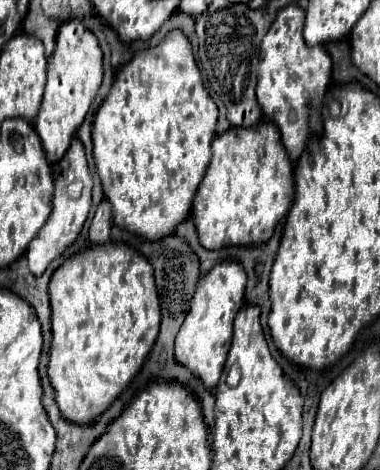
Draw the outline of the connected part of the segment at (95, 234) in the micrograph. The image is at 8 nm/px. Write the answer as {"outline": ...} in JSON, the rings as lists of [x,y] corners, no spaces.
{"outline":[[[104,197],[96,207],[96,213],[90,223],[90,241],[92,243],[108,243],[110,241],[110,225],[112,225],[112,205]]]}

